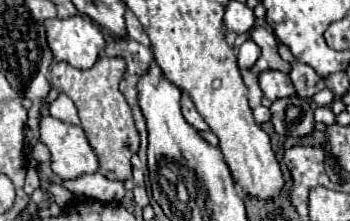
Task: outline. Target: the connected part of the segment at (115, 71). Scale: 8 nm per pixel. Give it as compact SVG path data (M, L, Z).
M102 56L90 70L72 68L68 62L54 62L52 64L52 86L72 98L74 106L78 108L78 116L82 122L82 130L90 146L94 148L100 160L100 172L110 180L128 180L132 178L132 164L130 158L140 148L138 130L132 120L132 112L118 90L118 82L126 72L124 58L110 58Z

